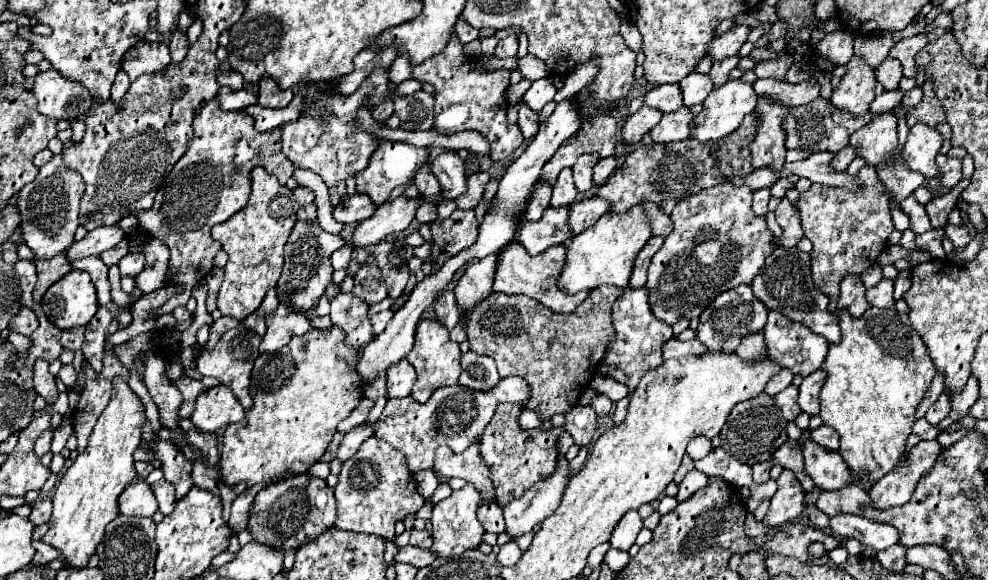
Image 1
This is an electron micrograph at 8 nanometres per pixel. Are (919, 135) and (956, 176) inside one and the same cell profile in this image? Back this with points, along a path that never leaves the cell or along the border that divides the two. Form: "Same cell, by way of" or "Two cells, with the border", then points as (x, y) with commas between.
Two cells, with the border (937, 179), (939, 178), (939, 175), (941, 173), (940, 167), (937, 165), (936, 162), (936, 158), (939, 154)

